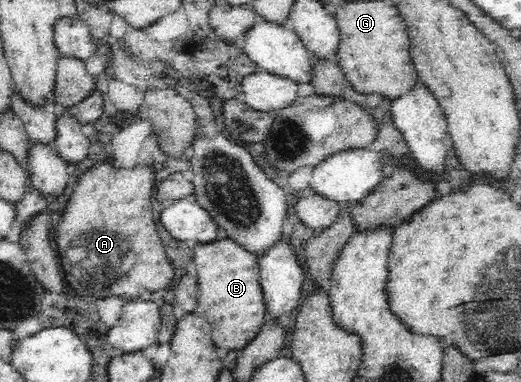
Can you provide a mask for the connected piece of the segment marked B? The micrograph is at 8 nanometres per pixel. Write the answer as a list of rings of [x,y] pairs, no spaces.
[[[224,236],[213,243],[197,244],[194,248],[197,266],[198,306],[195,313],[202,314],[213,332],[213,344],[230,353],[242,351],[257,338],[265,317],[265,298],[259,283],[258,256],[243,249]]]

